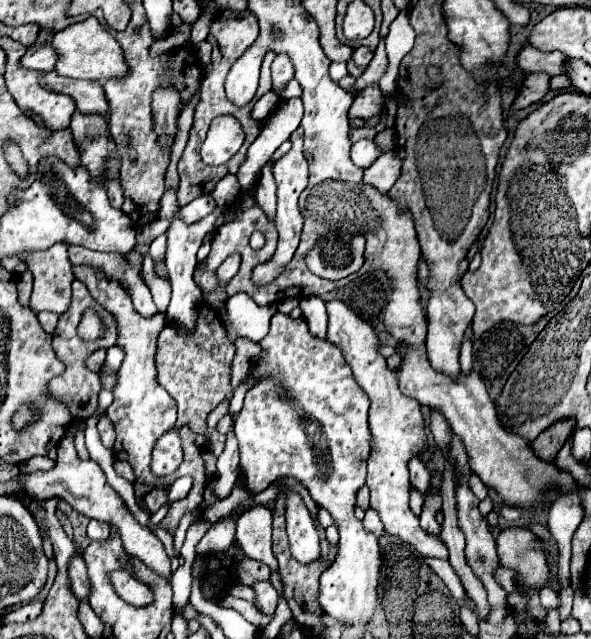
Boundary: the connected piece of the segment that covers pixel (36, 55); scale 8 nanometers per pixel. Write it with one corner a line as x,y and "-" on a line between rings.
42,45
42,47
28,47
28,51
26,51
26,55
22,57
22,65
26,67
26,69
36,69
36,71
52,71
54,69
54,65
56,65
56,61
58,61
58,51
54,51
54,47
46,47
46,45

